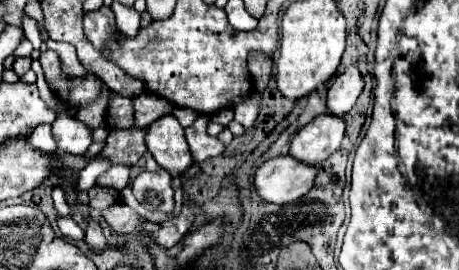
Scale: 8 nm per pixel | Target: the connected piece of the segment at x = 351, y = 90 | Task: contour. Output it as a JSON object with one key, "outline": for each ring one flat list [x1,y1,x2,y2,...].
{"outline":[[351,65,341,75,337,75,329,87,327,95,329,111,337,117,345,115,355,105,361,91,363,91,363,75,357,69,357,65]]}

